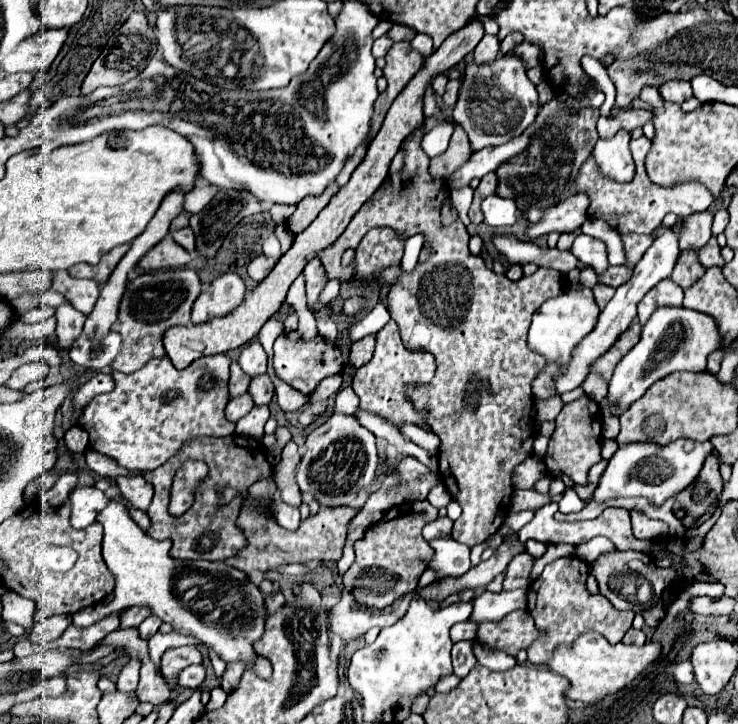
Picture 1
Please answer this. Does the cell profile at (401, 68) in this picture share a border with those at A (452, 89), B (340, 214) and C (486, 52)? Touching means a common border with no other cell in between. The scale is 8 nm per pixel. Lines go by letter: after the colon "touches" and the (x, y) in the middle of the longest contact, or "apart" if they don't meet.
A: apart
B: touches (399, 93)
C: apart

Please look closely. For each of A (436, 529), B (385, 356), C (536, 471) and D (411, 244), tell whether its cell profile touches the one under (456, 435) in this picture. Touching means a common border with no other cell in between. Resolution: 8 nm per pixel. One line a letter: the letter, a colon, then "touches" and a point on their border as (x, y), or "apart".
A: touches (451, 530)
B: touches (414, 403)
C: touches (515, 468)
D: touches (418, 233)

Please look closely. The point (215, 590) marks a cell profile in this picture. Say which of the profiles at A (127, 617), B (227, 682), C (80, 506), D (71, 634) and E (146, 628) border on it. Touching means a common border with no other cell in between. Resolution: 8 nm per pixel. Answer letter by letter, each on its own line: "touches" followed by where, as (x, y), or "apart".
A: touches (137, 606)
B: touches (236, 662)
C: touches (102, 510)
D: touches (96, 621)
E: touches (157, 617)

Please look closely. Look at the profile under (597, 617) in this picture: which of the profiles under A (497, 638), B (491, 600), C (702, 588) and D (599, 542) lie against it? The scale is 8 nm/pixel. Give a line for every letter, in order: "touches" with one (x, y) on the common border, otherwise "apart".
A: touches (536, 626)
B: touches (526, 599)
C: apart
D: touches (583, 559)

